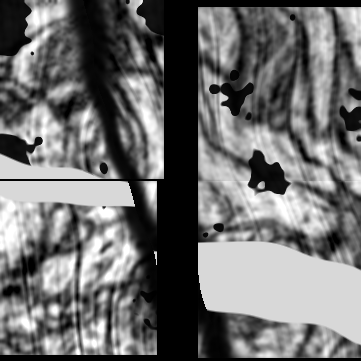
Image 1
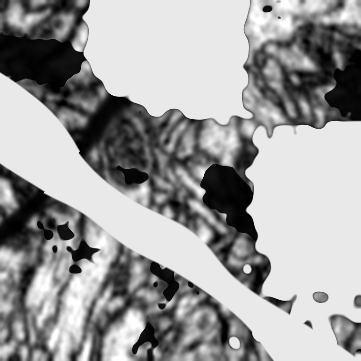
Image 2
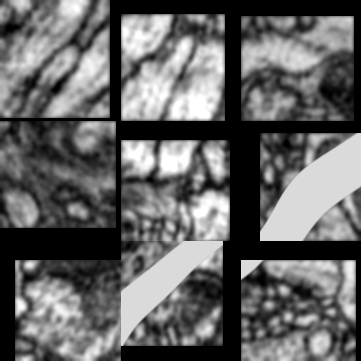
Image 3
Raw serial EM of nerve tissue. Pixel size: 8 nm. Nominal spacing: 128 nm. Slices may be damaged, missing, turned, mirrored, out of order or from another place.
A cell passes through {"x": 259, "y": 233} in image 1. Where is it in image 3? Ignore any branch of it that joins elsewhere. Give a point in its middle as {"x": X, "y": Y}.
{"x": 81, "y": 209}

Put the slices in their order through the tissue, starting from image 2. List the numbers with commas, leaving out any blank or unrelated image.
2, 3, 1

